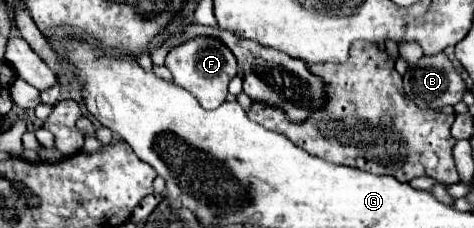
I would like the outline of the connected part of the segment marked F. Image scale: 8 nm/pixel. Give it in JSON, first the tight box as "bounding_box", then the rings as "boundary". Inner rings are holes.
{"bounding_box":[166,37,236,109],"boundary":[[[198,37],[188,39],[186,43],[174,47],[166,55],[166,67],[170,69],[174,83],[186,91],[190,91],[204,109],[216,109],[226,101],[228,81],[236,75],[236,59],[228,51],[226,45],[218,43],[218,39]]]}

